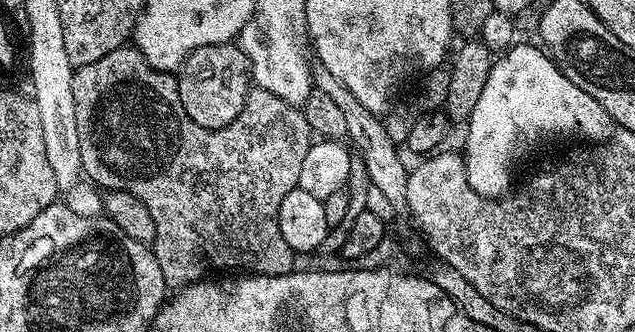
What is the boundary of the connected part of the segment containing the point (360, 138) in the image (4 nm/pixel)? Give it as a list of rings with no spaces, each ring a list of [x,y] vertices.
[[[319,62],[315,63],[312,68],[312,84],[317,91],[330,95],[335,100],[336,106],[340,106],[340,111],[344,113],[346,136],[356,152],[356,147],[358,147],[358,152],[362,155],[358,155],[360,162],[365,167],[365,175],[369,177],[371,185],[382,190],[385,197],[394,205],[405,205],[408,168],[402,165],[402,160],[398,157],[398,148],[394,145],[389,130],[378,121],[381,120],[379,113],[368,110],[368,106],[360,106],[352,90],[348,90],[348,86],[344,86],[344,82],[340,82],[340,78],[336,78],[328,70],[328,66]]]

